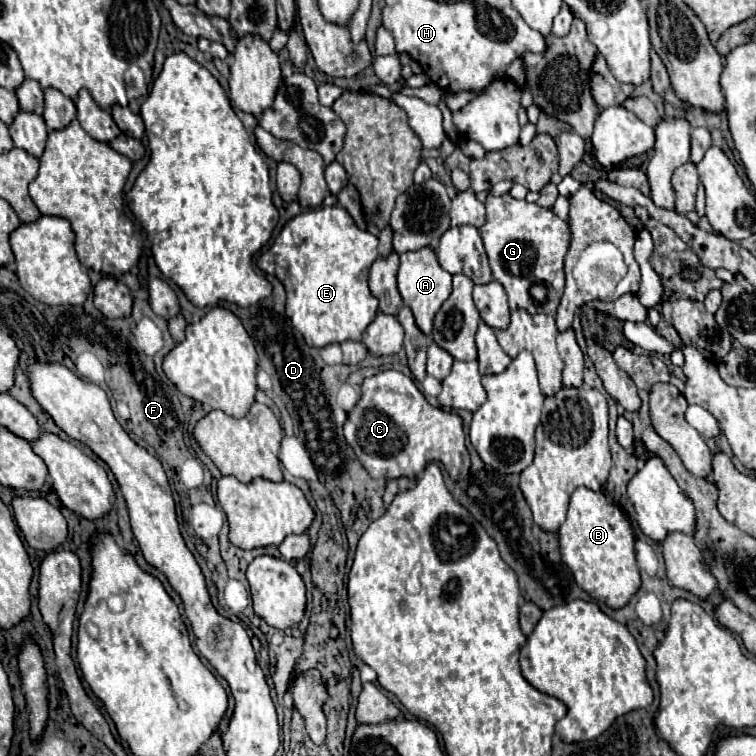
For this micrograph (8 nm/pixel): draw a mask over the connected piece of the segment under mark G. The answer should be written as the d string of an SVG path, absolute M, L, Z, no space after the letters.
M489 192L485 208L487 218L479 232L485 242L493 280L505 288L509 306L525 308L531 314L555 314L565 288L563 258L569 248L569 224L559 220L551 210L527 200L517 200L509 192L503 196Z

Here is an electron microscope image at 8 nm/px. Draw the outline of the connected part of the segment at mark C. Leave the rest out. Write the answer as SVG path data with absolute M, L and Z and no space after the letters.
M383 370L365 378L361 398L347 414L345 440L373 478L415 478L429 462L443 462L453 480L469 474L469 452L461 418L455 412L433 408L415 380L397 370Z

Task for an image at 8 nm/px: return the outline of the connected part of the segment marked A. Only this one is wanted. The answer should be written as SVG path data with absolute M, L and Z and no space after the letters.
M425 246L415 252L403 252L401 254L401 266L397 272L397 286L403 298L403 304L407 304L415 316L415 322L425 334L431 334L433 316L441 308L441 304L451 294L451 274L439 266L437 254L431 246Z

